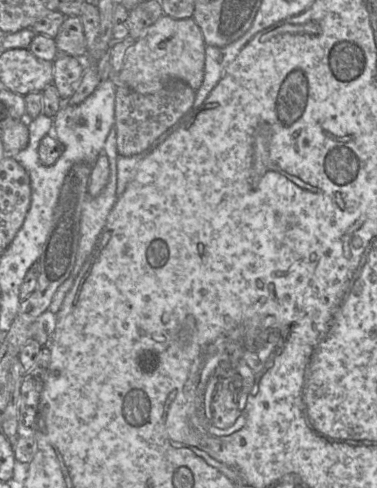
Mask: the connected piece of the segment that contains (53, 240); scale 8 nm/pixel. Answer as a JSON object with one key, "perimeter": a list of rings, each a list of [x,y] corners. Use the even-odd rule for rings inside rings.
{"perimeter":[[[79,162],[74,164],[66,175],[54,210],[52,224],[46,243],[38,259],[39,277],[35,290],[20,302],[17,315],[33,319],[44,314],[59,286],[70,276],[76,261],[80,239],[80,220],[82,206],[88,195],[88,182],[93,164]]]}

